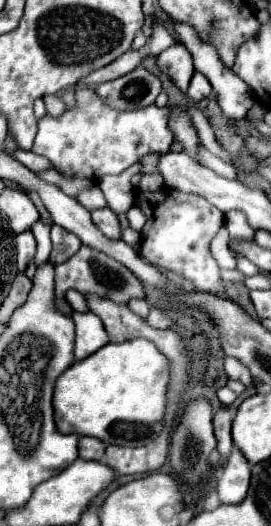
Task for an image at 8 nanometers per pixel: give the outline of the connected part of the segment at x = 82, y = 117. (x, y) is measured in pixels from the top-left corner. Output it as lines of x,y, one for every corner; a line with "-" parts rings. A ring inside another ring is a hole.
78,89
76,101
78,105
90,105
90,113
84,109
68,109
60,119
52,119
50,115
42,117
38,121
36,145
32,147
36,155
48,157
60,175
89,181
102,175
120,175
146,153
166,153
174,141
168,127
168,107
158,109
156,105
150,105
148,109
132,113
116,113
114,109
108,109
108,105
100,103
94,89

